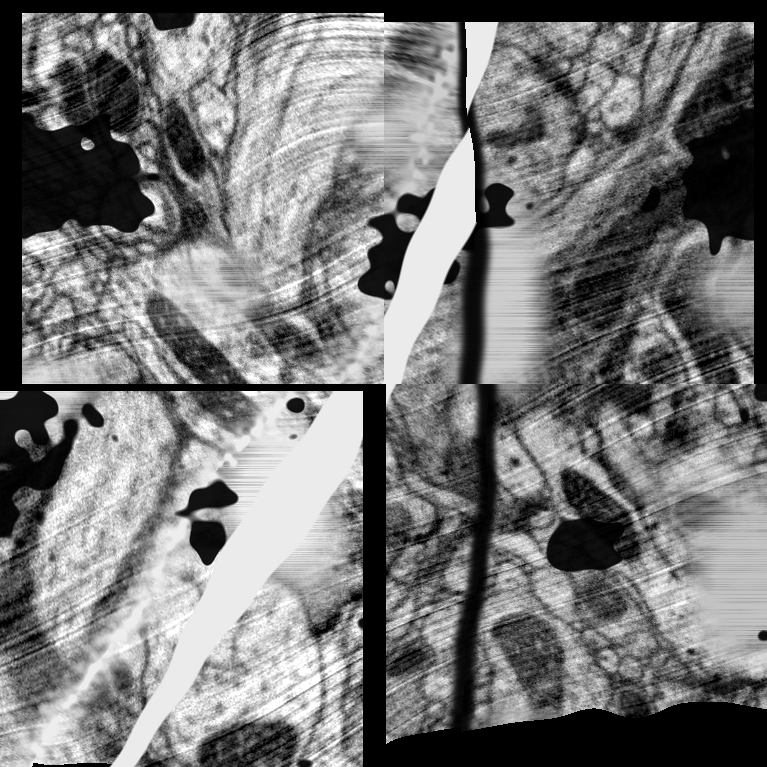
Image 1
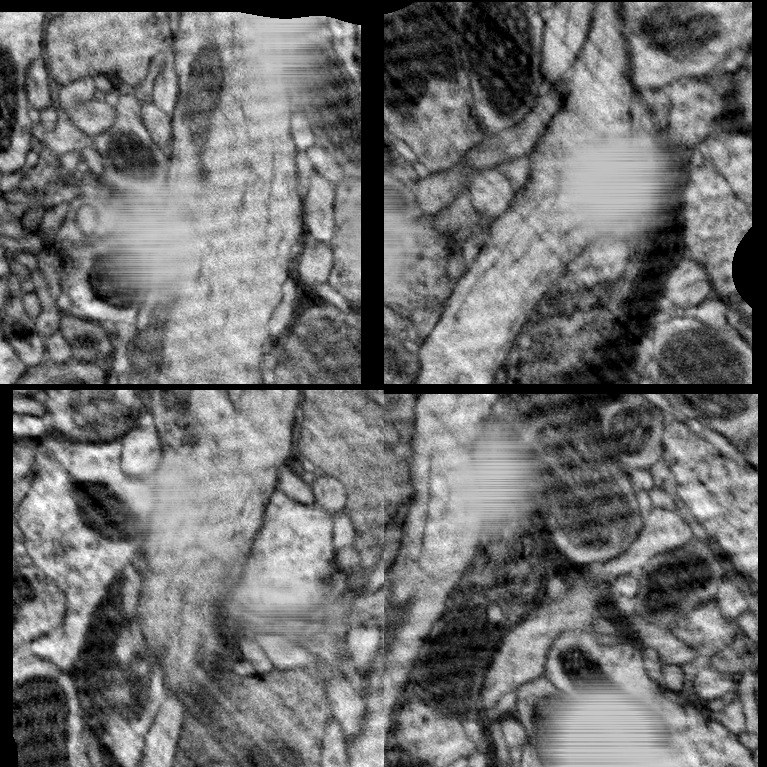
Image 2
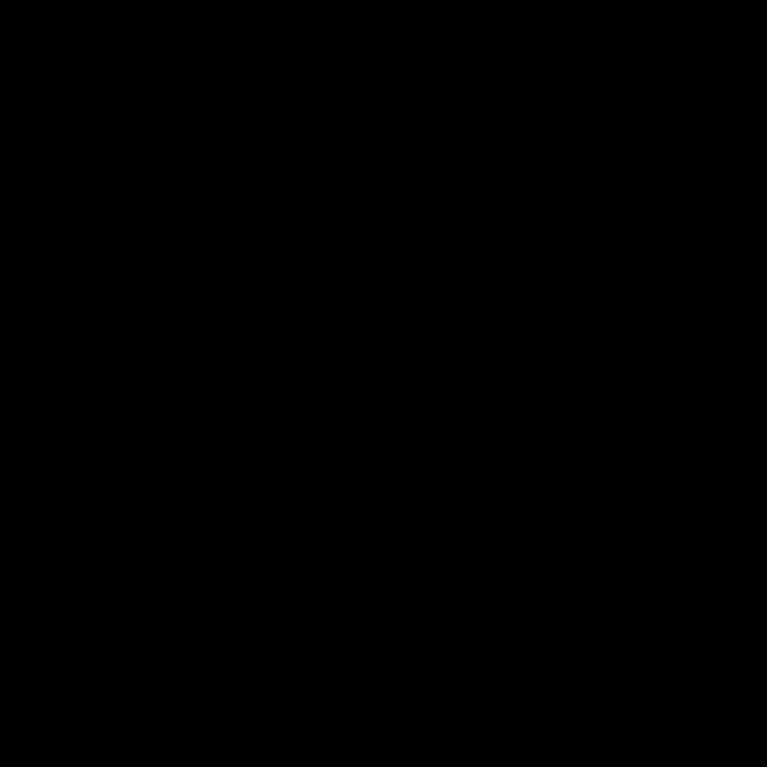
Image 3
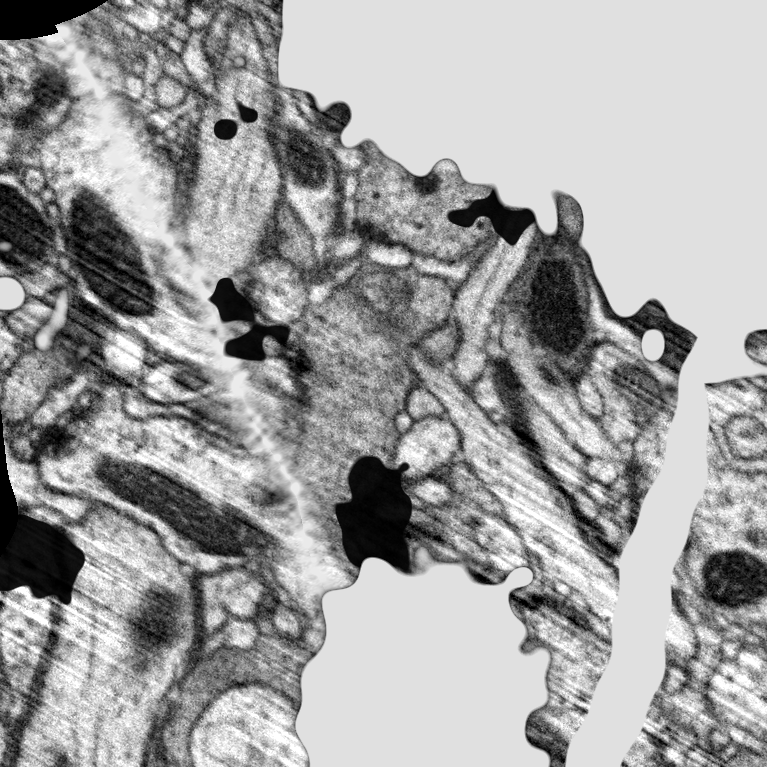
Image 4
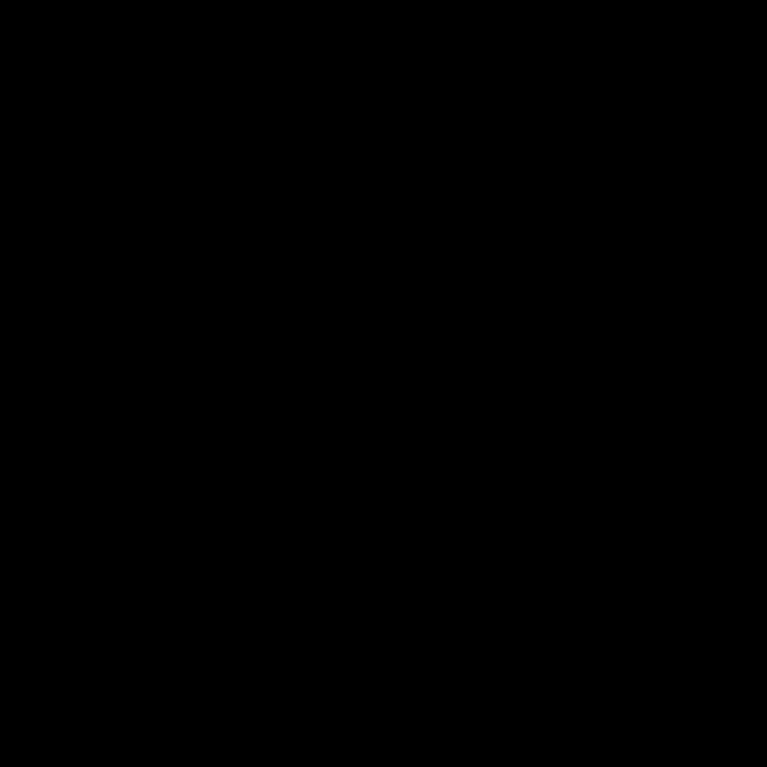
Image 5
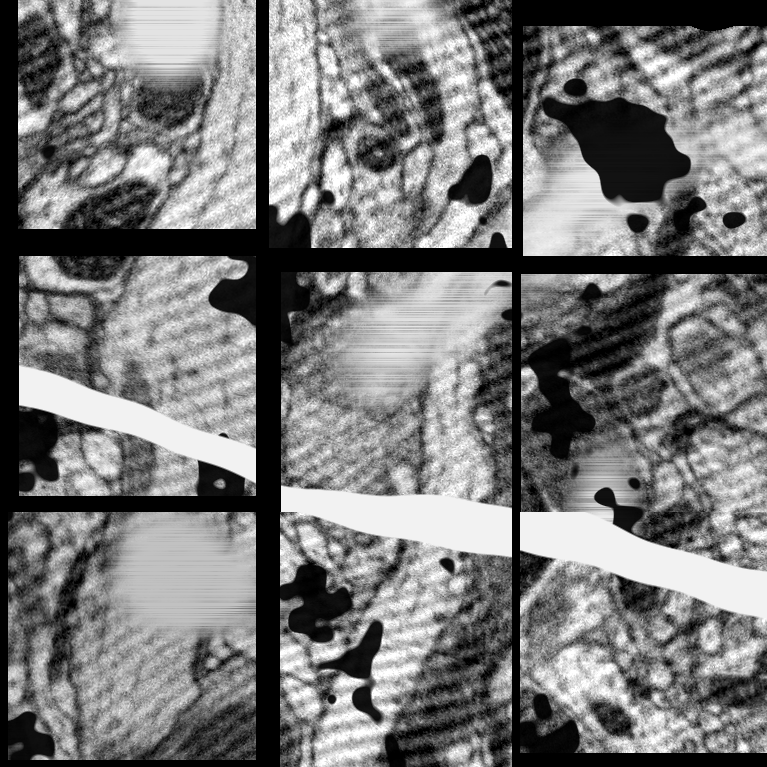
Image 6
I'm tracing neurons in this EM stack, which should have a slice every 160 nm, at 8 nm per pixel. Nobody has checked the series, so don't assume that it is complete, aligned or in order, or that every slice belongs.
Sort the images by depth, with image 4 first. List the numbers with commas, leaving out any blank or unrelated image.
4, 1, 2, 6

